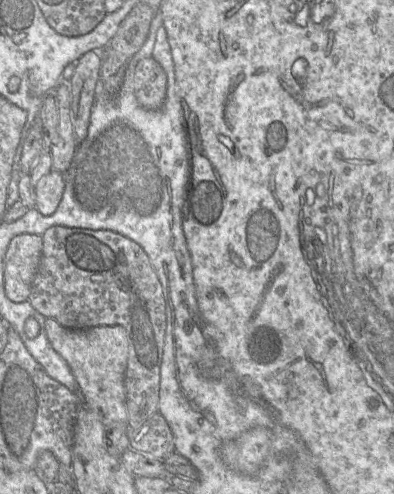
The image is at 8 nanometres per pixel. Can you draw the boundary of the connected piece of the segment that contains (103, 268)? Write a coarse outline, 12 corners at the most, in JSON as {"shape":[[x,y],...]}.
{"shape":[[52,226],[28,300],[123,326],[128,428],[159,412],[162,285],[110,230]]}

